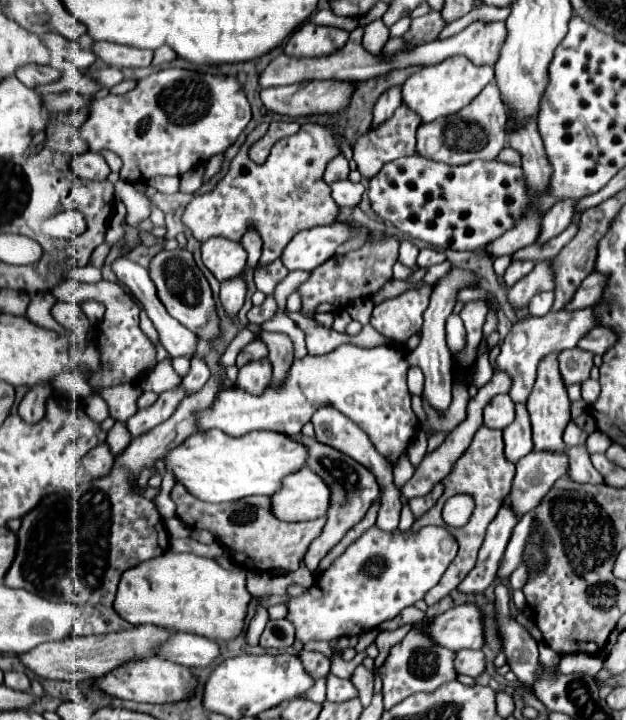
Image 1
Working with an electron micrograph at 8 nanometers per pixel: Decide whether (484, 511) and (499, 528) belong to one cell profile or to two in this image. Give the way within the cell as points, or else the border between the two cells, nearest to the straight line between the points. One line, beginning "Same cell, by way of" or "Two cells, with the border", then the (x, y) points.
Two cells, with the border (468, 573), (475, 567), (489, 524), (495, 518), (496, 513), (499, 512), (501, 506), (504, 505)

